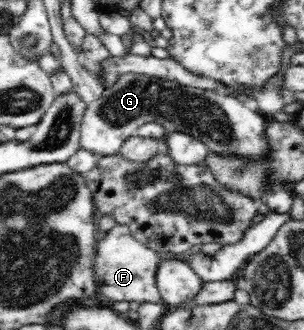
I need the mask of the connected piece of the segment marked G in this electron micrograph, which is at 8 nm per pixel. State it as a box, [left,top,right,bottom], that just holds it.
[81,73,270,159]

